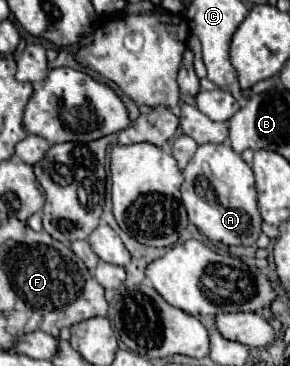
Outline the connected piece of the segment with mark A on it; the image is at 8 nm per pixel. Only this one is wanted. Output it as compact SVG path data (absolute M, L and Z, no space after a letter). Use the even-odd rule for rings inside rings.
M202 144L198 146L196 154L182 170L184 182L180 186L184 206L188 210L188 220L212 242L222 242L226 246L254 246L260 236L260 212L256 202L256 184L252 168L232 150L230 144Z

